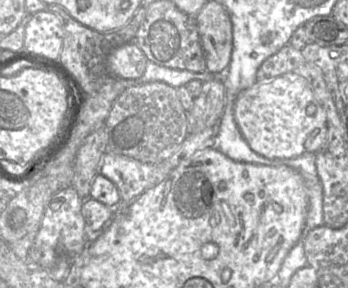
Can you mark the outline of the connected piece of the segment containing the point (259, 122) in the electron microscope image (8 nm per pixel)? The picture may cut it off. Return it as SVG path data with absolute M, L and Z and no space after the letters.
M285 73L268 81L257 81L241 91L234 103L234 119L251 149L268 159L317 153L326 143L326 112L309 81L299 74Z

